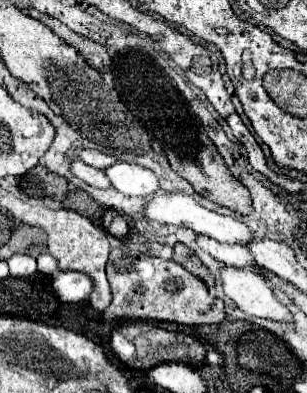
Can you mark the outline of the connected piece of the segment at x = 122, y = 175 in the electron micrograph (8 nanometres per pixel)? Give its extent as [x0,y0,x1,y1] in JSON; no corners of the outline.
[105,161,159,197]

